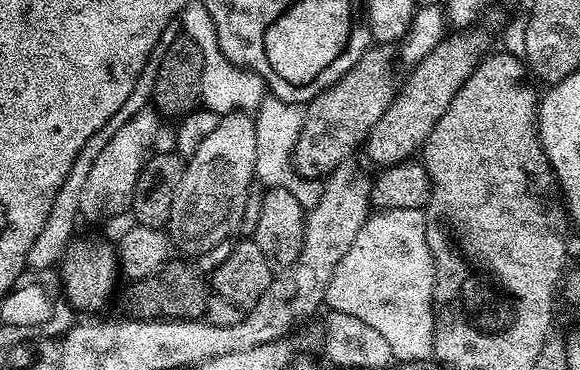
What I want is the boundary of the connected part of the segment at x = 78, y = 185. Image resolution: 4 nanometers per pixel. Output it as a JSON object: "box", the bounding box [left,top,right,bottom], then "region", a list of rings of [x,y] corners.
{"box":[26,44,165,271],"region":[[[160,44],[150,53],[144,68],[138,74],[132,92],[128,92],[128,100],[124,100],[124,104],[120,104],[120,112],[116,112],[116,116],[112,116],[112,120],[108,120],[108,124],[104,124],[104,128],[100,128],[100,132],[92,132],[92,136],[88,136],[88,144],[84,144],[84,148],[80,148],[80,156],[76,156],[76,164],[72,164],[72,172],[68,172],[68,180],[64,180],[64,184],[60,184],[60,192],[56,192],[56,200],[52,200],[52,212],[48,212],[48,220],[44,220],[44,228],[40,228],[40,236],[36,236],[32,248],[28,248],[26,264],[31,271],[49,270],[61,263],[62,255],[66,253],[66,247],[76,237],[74,229],[77,228],[78,222],[80,223],[80,192],[84,192],[84,180],[88,176],[88,171],[92,169],[92,164],[96,164],[96,156],[100,156],[100,151],[108,145],[108,140],[112,140],[112,136],[116,136],[118,129],[122,125],[128,124],[128,120],[132,120],[132,116],[136,116],[136,112],[145,110],[151,105],[156,84],[156,72],[160,68],[160,60],[165,51],[165,45]]]}

